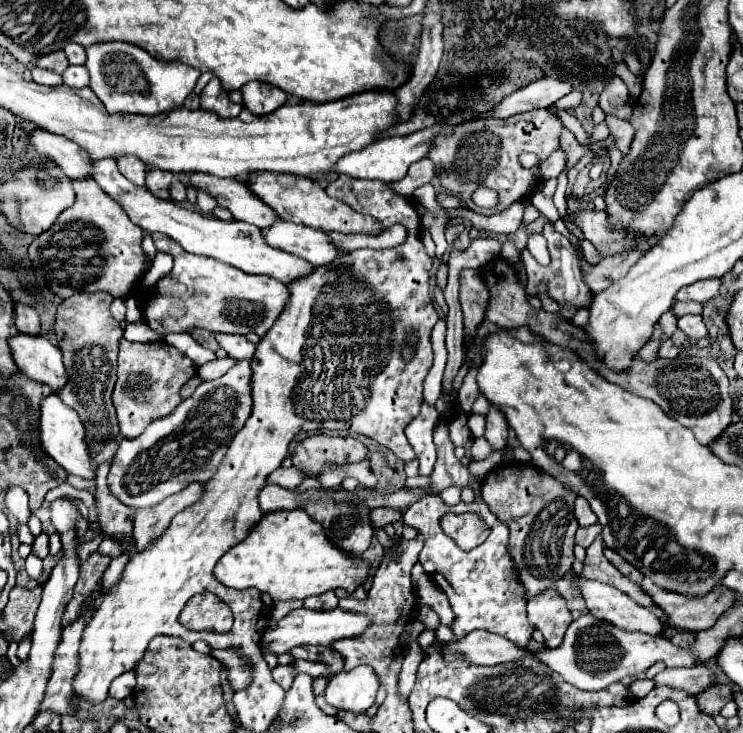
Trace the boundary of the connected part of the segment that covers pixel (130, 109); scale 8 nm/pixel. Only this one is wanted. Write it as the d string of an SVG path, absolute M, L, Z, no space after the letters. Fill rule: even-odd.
M123 41L95 43L87 49L85 67L91 75L91 91L101 99L109 113L133 115L159 115L171 107L183 105L185 97L193 91L201 71L187 67L179 61L159 61L137 45Z

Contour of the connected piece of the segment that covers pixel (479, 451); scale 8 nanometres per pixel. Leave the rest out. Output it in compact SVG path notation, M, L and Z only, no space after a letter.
M479 437L479 439L473 439L473 445L471 445L471 457L473 459L487 459L489 455L491 455L493 451L491 451L491 445L483 439L483 437Z

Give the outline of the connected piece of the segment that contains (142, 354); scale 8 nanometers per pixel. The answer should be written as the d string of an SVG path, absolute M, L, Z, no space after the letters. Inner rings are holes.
M121 339L119 343L119 369L117 369L117 385L113 391L113 403L117 409L117 419L123 437L135 439L139 431L145 431L145 427L151 423L151 419L159 419L163 415L169 415L179 403L181 403L181 387L195 375L195 365L189 357L179 353L175 347L155 341L155 343L129 343Z

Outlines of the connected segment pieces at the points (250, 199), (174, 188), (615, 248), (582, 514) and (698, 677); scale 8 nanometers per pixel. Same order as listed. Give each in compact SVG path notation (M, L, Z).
M187 175L195 187L211 191L221 207L227 207L237 221L269 229L279 221L279 215L267 207L247 185L237 179L211 179L211 175Z
M171 181L171 185L169 185L169 193L171 193L171 199L173 201L177 201L177 203L183 203L185 201L185 195L187 195L187 189L185 189L185 185L181 183L181 181Z
M589 209L577 215L571 215L571 219L585 233L585 237L597 247L601 257L615 255L619 251L627 251L641 241L641 239L631 239L631 235L619 235L615 231L609 231L605 211Z
M577 497L575 499L575 517L577 517L577 521L579 521L581 527L589 527L589 525L595 525L597 523L595 513L591 511L587 499L583 499L583 497Z
M693 667L693 669L665 669L655 677L657 685L671 685L685 691L691 691L693 695L705 691L715 681L713 671L707 667Z

